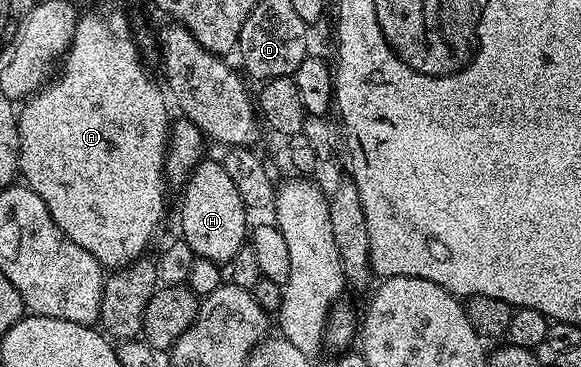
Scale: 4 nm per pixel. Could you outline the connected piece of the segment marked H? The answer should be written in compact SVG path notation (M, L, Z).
M203 159L193 168L193 173L183 186L181 197L180 236L189 245L194 257L211 259L218 263L229 262L247 241L245 213L247 207L235 187L235 183L225 173L220 160Z

